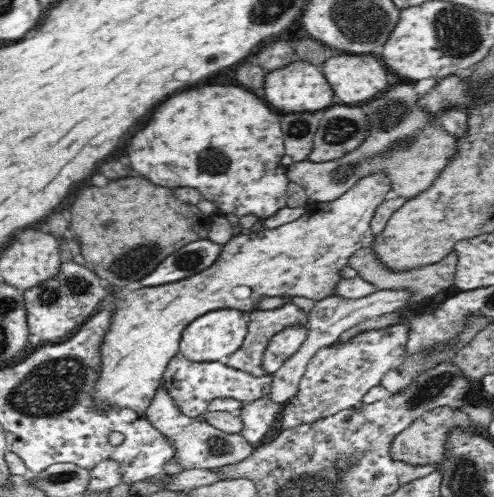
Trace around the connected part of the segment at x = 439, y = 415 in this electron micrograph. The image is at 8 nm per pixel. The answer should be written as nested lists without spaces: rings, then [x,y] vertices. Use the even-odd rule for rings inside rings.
[[[439,406],[430,412],[422,414],[413,421],[405,430],[396,435],[391,442],[390,455],[396,461],[402,461],[405,465],[426,466],[426,464],[440,464],[447,452],[448,435],[455,429],[477,428],[468,415],[460,410],[454,410],[451,406]]]

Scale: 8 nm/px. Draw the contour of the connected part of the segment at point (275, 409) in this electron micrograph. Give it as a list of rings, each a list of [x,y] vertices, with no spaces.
[[[270,394],[243,406],[239,414],[243,430],[238,434],[254,446],[264,444],[276,432],[283,408],[283,405],[270,401]]]

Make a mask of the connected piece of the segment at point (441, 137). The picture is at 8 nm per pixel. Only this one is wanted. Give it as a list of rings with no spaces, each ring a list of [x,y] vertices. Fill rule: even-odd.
[[[408,84],[394,86],[384,96],[374,98],[366,104],[368,119],[372,123],[371,133],[356,150],[328,162],[293,161],[286,167],[288,180],[302,186],[312,203],[332,202],[360,182],[362,177],[372,173],[388,173],[392,195],[396,197],[414,198],[428,190],[456,156],[458,145],[440,121],[427,114],[416,100],[418,94]]]

